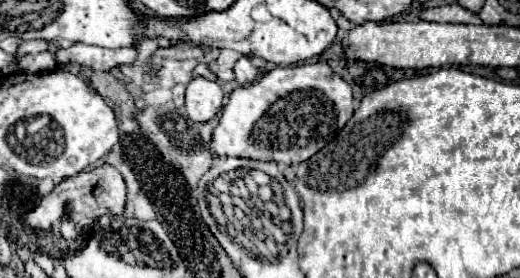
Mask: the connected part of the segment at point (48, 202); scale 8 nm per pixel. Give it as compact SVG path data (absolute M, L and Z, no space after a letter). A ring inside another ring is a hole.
M98 165L90 171L76 173L76 177L68 177L68 181L60 181L48 195L40 195L34 209L22 213L22 221L34 229L36 233L52 231L52 227L58 227L58 219L64 213L70 213L78 233L84 233L84 227L98 221L102 215L122 215L126 207L126 183L122 173L112 165Z

